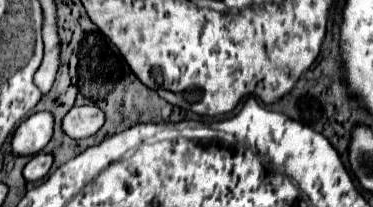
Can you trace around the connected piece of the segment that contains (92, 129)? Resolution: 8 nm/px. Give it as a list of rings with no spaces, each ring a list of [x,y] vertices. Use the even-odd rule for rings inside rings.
[[[75,106],[65,118],[63,118],[63,130],[67,136],[79,140],[93,136],[101,130],[105,124],[105,112],[97,106]]]

